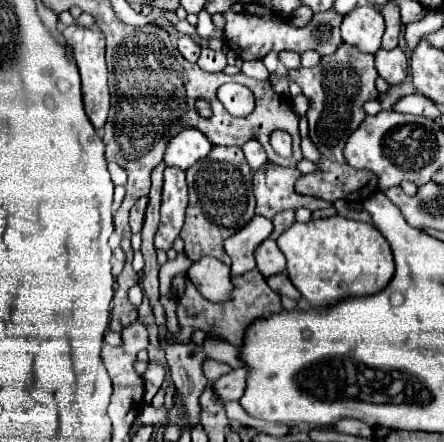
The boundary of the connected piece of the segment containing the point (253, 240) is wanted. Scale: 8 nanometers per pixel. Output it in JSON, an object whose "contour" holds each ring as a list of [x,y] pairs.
{"contour":[[[254,215],[248,225],[244,225],[236,235],[232,235],[224,249],[232,259],[232,275],[242,275],[246,271],[252,271],[254,265],[254,249],[268,239],[272,233],[272,221],[260,215]]]}

